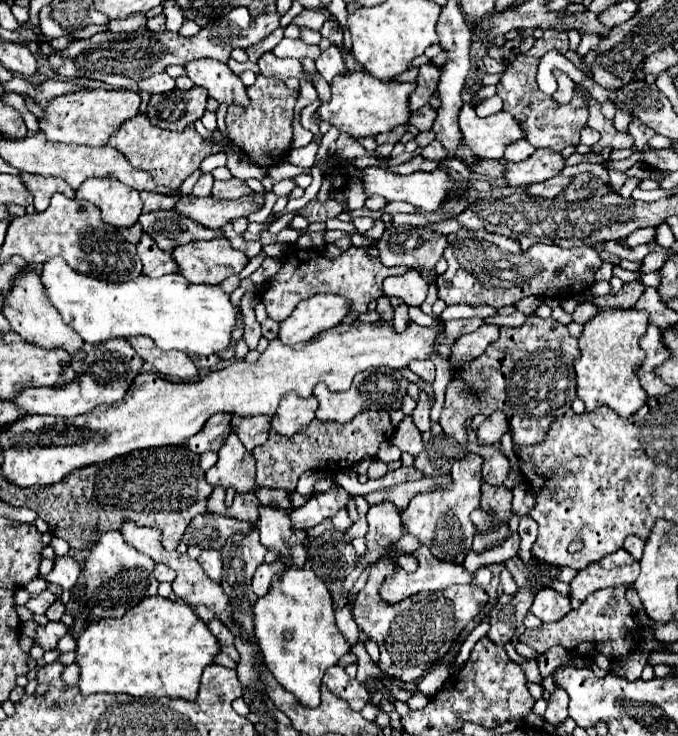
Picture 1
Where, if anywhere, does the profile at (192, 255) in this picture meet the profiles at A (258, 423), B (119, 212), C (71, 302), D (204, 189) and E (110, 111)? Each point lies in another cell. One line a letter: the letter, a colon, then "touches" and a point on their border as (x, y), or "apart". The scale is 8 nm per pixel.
A: apart
B: apart
C: touches (197, 283)
D: apart
E: apart

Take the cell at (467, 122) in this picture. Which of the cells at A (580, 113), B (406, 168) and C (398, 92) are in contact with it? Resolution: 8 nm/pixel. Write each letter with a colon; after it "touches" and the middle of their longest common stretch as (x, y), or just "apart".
A: touches (517, 121)
B: apart
C: apart

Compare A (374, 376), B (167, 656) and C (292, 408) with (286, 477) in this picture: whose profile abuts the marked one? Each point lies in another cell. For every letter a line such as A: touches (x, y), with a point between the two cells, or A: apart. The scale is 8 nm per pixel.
A: touches (353, 418)
B: apart
C: touches (292, 435)

